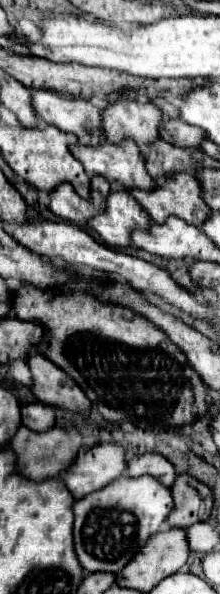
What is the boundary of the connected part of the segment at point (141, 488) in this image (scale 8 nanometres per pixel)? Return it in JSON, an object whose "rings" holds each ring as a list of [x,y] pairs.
{"rings":[[[115,478],[103,490],[97,490],[81,500],[75,500],[75,550],[77,560],[85,572],[111,572],[117,574],[125,562],[145,546],[145,542],[157,534],[167,522],[173,510],[173,498],[169,488],[161,486],[155,478]]]}

